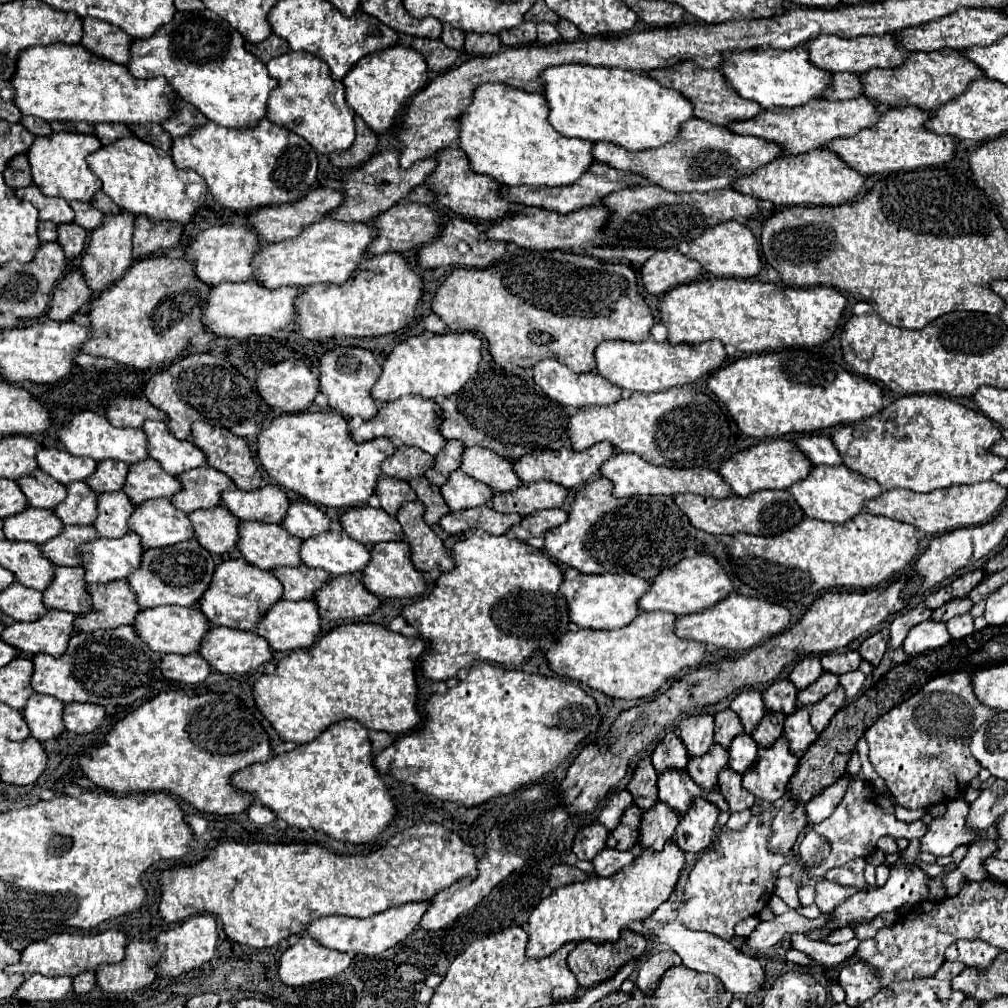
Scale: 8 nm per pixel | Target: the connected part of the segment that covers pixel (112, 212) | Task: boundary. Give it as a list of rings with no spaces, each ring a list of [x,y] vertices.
[[[100,190],[96,196],[94,196],[94,200],[92,200],[92,204],[94,204],[94,208],[98,208],[100,212],[104,212],[106,216],[116,216],[118,212],[120,212],[120,208]]]

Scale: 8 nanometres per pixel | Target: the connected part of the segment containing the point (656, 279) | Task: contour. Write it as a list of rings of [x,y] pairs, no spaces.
[[[658,250],[642,266],[642,282],[650,294],[662,296],[680,284],[694,282],[702,276],[702,266],[678,250]]]

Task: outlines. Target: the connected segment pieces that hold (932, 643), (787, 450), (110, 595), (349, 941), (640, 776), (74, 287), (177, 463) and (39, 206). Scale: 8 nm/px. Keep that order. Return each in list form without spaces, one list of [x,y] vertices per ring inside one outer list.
[[[926,620],[918,626],[914,626],[908,634],[908,638],[904,640],[904,652],[908,656],[914,656],[918,652],[926,652],[932,648],[940,648],[942,644],[946,644],[950,640],[950,634],[946,630],[944,622],[932,622]]]
[[[778,438],[778,440],[762,442],[762,444],[756,444],[748,450],[734,454],[730,460],[726,460],[720,466],[718,472],[722,474],[722,478],[730,484],[730,488],[738,496],[750,496],[752,492],[758,492],[758,490],[788,488],[790,484],[804,480],[810,474],[810,468],[812,468],[810,460],[806,460],[806,456],[802,456],[802,452],[798,452],[798,446],[794,442]]]
[[[126,580],[108,584],[88,584],[92,594],[92,612],[80,616],[74,626],[80,632],[94,632],[100,628],[118,628],[124,624],[134,624],[134,616],[142,610],[136,602],[134,592]]]
[[[410,902],[404,906],[392,906],[382,914],[370,916],[370,918],[350,918],[350,916],[326,916],[326,918],[316,918],[310,922],[304,930],[304,936],[310,936],[318,940],[318,944],[338,950],[338,952],[348,952],[348,954],[364,954],[364,956],[376,956],[382,954],[384,950],[396,946],[402,942],[420,922],[422,914],[428,910],[428,902]]]
[[[650,758],[638,762],[638,768],[626,788],[634,796],[634,804],[644,812],[658,802],[658,772],[654,770]]]
[[[72,270],[58,282],[58,286],[52,294],[48,320],[54,320],[54,322],[70,320],[84,304],[88,304],[90,298],[92,298],[92,294],[90,294],[80,270]]]
[[[148,420],[142,430],[148,434],[148,454],[162,464],[162,468],[174,476],[192,468],[208,464],[206,454],[192,442],[182,442],[170,436],[166,422]]]
[[[34,184],[16,190],[16,196],[22,200],[28,200],[30,204],[34,204],[34,208],[40,212],[40,220],[50,220],[54,224],[70,224],[74,222],[74,210],[70,208],[70,204],[62,198],[48,198],[44,196]]]

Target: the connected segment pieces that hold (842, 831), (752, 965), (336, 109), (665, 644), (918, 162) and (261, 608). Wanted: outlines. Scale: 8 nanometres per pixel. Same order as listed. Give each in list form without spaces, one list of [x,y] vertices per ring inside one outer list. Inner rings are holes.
[[[854,776],[852,778],[852,784],[846,792],[846,796],[842,798],[842,802],[834,808],[832,816],[828,816],[826,822],[820,822],[820,824],[808,824],[804,828],[804,832],[800,834],[800,840],[804,838],[804,834],[812,830],[816,832],[818,836],[824,836],[826,842],[830,844],[830,854],[824,856],[824,858],[810,858],[810,860],[802,860],[804,862],[804,872],[810,876],[810,878],[824,878],[828,874],[828,870],[836,868],[836,866],[844,866],[846,862],[852,862],[856,858],[868,858],[874,850],[876,850],[876,842],[882,838],[882,836],[892,836],[892,838],[906,838],[906,840],[912,840],[912,838],[922,838],[928,830],[928,826],[922,822],[922,820],[916,820],[916,822],[900,822],[896,816],[894,816],[894,808],[890,804],[882,804],[882,796],[878,792],[874,792],[872,788],[868,788],[868,782]]]
[[[648,918],[648,920],[644,920],[644,924],[650,932],[656,934],[656,938],[662,944],[668,944],[676,954],[680,954],[684,966],[694,968],[698,972],[708,972],[708,974],[718,976],[722,980],[722,984],[726,986],[726,990],[732,992],[734,996],[742,998],[742,996],[758,994],[758,992],[764,990],[766,972],[764,972],[760,960],[742,954],[728,940],[722,940],[720,936],[714,936],[714,934],[708,934],[708,932],[694,932],[678,920],[674,920],[674,922],[656,922],[656,920]]]
[[[288,52],[272,58],[266,68],[270,76],[280,82],[268,98],[266,116],[274,124],[298,132],[320,154],[344,152],[346,148],[350,148],[356,138],[354,112],[344,100],[344,84],[330,76],[330,68],[326,68],[326,62],[310,56],[308,52]]]
[[[640,612],[628,626],[618,630],[576,630],[566,632],[554,650],[546,652],[550,668],[564,678],[572,678],[600,690],[612,698],[638,700],[656,694],[680,672],[696,670],[708,656],[700,642],[680,640],[674,632],[678,616],[670,612]]]
[[[914,106],[890,108],[880,116],[880,122],[864,132],[858,132],[852,138],[834,140],[828,144],[832,152],[838,152],[842,160],[854,166],[864,174],[892,174],[900,170],[918,170],[928,166],[942,166],[954,160],[958,140],[952,136],[938,136],[926,128],[930,112],[924,112]]]
[[[226,560],[222,562],[212,578],[210,588],[204,592],[200,600],[200,610],[210,620],[212,626],[228,626],[236,630],[256,630],[266,612],[282,600],[282,584],[266,570],[254,568],[254,564],[246,564],[246,560]]]

